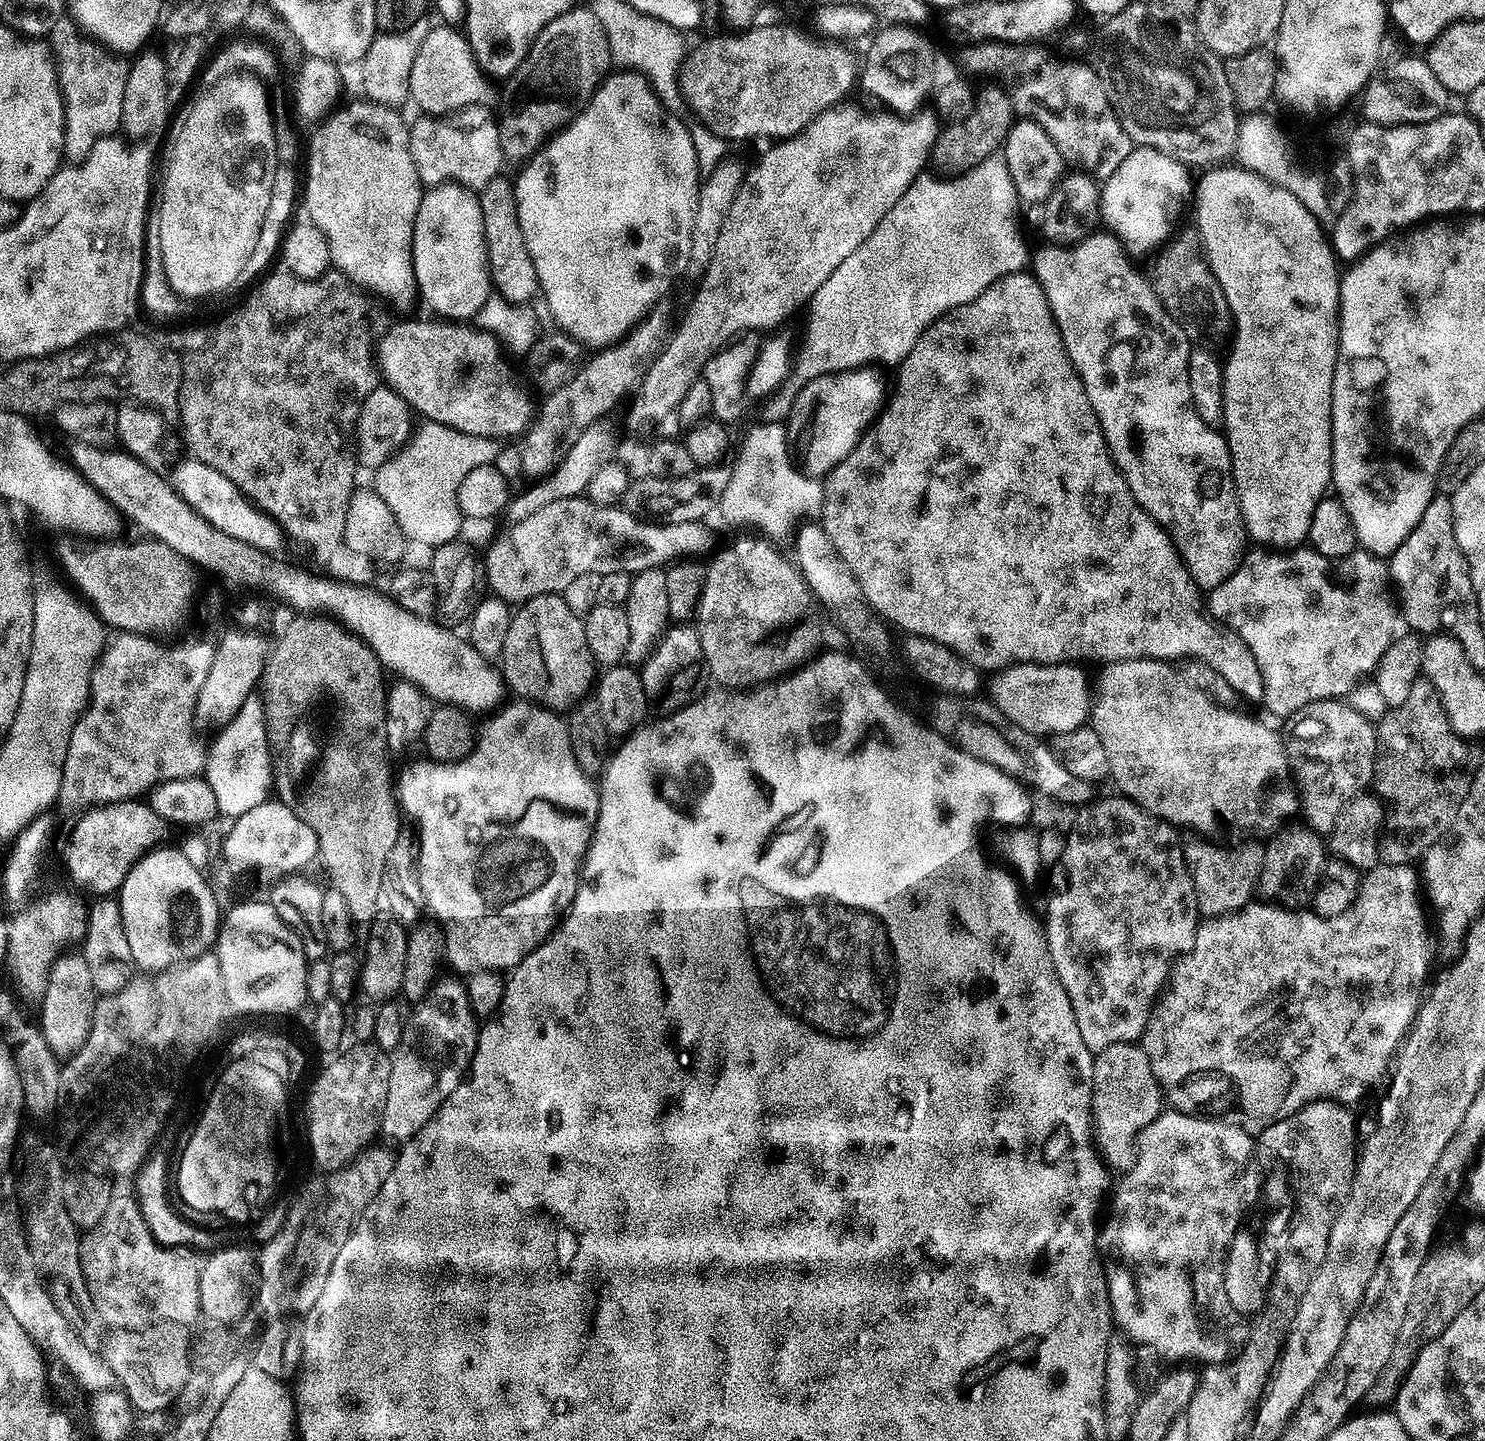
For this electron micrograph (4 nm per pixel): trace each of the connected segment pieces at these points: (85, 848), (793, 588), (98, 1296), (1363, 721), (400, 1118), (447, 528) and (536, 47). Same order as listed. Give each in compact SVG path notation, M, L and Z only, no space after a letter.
M141 799L113 800L99 806L89 807L76 820L72 828L72 837L64 848L64 864L68 867L68 876L80 888L85 888L96 898L108 898L119 893L124 884L126 874L130 874L132 867L143 858L145 852L165 843L164 835L170 831L169 825L154 814L151 807Z
M759 535L740 536L733 544L728 544L720 553L717 551L711 557L712 561L707 561L706 571L704 573L704 585L702 586L702 598L700 605L696 607L694 617L694 627L696 633L700 636L702 642L702 650L704 657L708 663L708 675L713 681L717 680L717 685L723 686L728 690L747 690L758 684L767 684L768 681L777 679L805 664L813 659L821 651L820 639L824 636L824 628L820 625L821 609L816 603L816 598L812 591L808 588L808 584L804 581L804 576L800 573L799 568L791 559L788 560L779 552L777 545L768 538L761 538Z
M113 1195L106 1206L106 1214L102 1214L102 1222L98 1222L98 1226L91 1229L80 1241L80 1261L84 1263L84 1285L88 1288L87 1299L92 1301L95 1319L101 1325L104 1323L106 1327L116 1328L112 1330L119 1330L120 1332L139 1332L141 1328L149 1328L152 1324L161 1324L162 1322L178 1322L179 1324L189 1326L195 1325L195 1320L201 1319L202 1316L200 1311L200 1270L202 1260L201 1257L196 1257L196 1254L191 1248L166 1248L163 1244L158 1243L154 1238L154 1234L150 1234L150 1230L142 1218L140 1207L136 1204L135 1195Z
M1337 698L1335 700L1319 700L1313 704L1308 704L1301 712L1297 712L1294 719L1291 721L1292 729L1286 732L1286 743L1284 749L1288 755L1288 766L1292 770L1293 777L1298 781L1299 787L1302 789L1303 799L1306 801L1306 812L1308 808L1308 820L1312 831L1321 834L1330 834L1334 830L1334 826L1338 822L1338 818L1342 814L1342 810L1354 799L1355 796L1361 795L1365 791L1364 788L1368 783L1373 783L1374 777L1378 772L1378 728L1373 721L1369 720L1358 710L1352 708L1351 703L1345 702L1343 699Z
M463 983L446 985L440 992L440 1000L427 1004L423 1005L425 1008L413 1020L411 1017L403 1042L395 1052L391 1053L390 1090L380 1119L379 1135L393 1140L396 1146L403 1146L407 1140L414 1138L414 1134L418 1134L418 1130L422 1130L422 1126L426 1126L426 1122L434 1118L442 1102L446 1102L446 1098L454 1094L454 1090L472 1067L472 1055L476 1049L478 1021L468 1004L468 993Z
M430 422L424 427L396 456L375 469L374 487L382 502L394 510L394 518L398 518L405 537L434 549L461 535L459 486L472 470L491 465L501 445L494 440L462 434L450 426Z
M577 6L569 12L558 14L558 18L554 18L540 31L538 38L530 46L528 56L520 63L514 75L507 77L504 105L500 112L498 108L500 145L505 157L509 161L527 161L553 134L559 133L561 128L572 121L613 68L610 42L606 42L606 30L602 30L602 22L598 22L591 7Z

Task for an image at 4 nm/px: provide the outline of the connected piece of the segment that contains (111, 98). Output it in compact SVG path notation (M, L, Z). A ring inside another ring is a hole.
M68 14L54 22L54 30L48 32L46 40L56 61L60 93L64 96L64 155L69 161L79 162L87 158L90 150L94 150L94 142L121 131L122 94L126 94L129 61L111 48L105 48L98 39L93 39Z

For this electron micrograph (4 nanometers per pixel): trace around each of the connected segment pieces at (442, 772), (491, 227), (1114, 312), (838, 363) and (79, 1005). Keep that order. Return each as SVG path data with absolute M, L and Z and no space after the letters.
M523 698L513 699L513 704L505 703L499 710L487 717L484 729L479 729L476 744L465 760L456 760L452 764L437 764L435 760L421 758L404 769L399 769L394 780L394 792L398 797L399 807L403 815L416 823L420 831L420 849L414 852L414 867L418 882L422 886L424 903L427 911L437 916L439 927L444 933L444 950L447 963L453 964L463 974L476 972L507 973L516 968L536 947L552 935L562 917L572 907L572 899L576 897L576 885L580 869L584 863L584 855L592 841L592 831L596 828L600 813L600 790L597 781L589 773L584 772L574 756L570 746L568 726L560 720L555 711L542 708Z
M495 176L478 196L482 206L482 230L486 234L488 272L492 276L493 289L503 300L517 306L528 306L535 296L537 299L540 283L534 270L534 262L530 258L530 250L526 250L526 242L522 238L522 226L518 222L516 189L513 181L507 180L506 176Z
M1096 230L1093 231L1091 236L1087 236L1085 240L1079 240L1076 244L1061 246L1045 243L1043 247L1038 249L1036 253L1031 253L1030 271L1042 286L1042 294L1046 294L1046 302L1050 306L1050 310L1054 314L1054 322L1062 334L1066 354L1070 358L1074 370L1080 376L1082 386L1086 390L1086 398L1090 398L1090 406L1102 426L1102 434L1108 443L1113 462L1126 478L1126 486L1130 486L1134 498L1154 517L1156 523L1168 533L1172 545L1176 547L1177 554L1184 559L1184 565L1188 568L1190 578L1196 583L1196 587L1201 590L1211 590L1222 586L1222 582L1226 582L1226 578L1230 578L1230 574L1234 574L1234 570L1238 570L1240 561L1246 555L1246 547L1244 548L1246 533L1244 531L1242 510L1240 509L1238 494L1232 477L1232 459L1230 458L1228 442L1224 438L1223 431L1217 430L1213 425L1202 422L1202 418L1198 418L1198 410L1194 410L1194 402L1190 398L1188 363L1194 344L1193 341L1188 341L1190 339L1189 333L1183 324L1179 324L1169 314L1166 306L1158 298L1158 294L1154 294L1151 279L1145 273L1143 276L1132 265L1133 257L1128 249L1111 232Z
M997 154L986 158L970 171L944 179L948 180L941 182L937 192L924 192L925 181L923 179L915 180L910 186L910 190L906 190L906 194L902 194L902 198L898 198L898 202L892 207L890 214L886 214L886 218L882 218L882 222L878 222L878 226L872 231L870 238L866 238L866 242L862 242L862 246L858 246L858 250L854 250L854 254L850 254L850 258L846 258L846 262L842 262L842 266L831 275L816 300L818 308L808 332L808 345L805 346L801 358L799 355L794 364L800 372L800 376L796 376L796 384L807 384L809 380L816 380L820 376L848 374L853 370L864 370L868 368L867 364L899 366L906 358L906 354L910 354L910 350L914 350L914 342L918 342L921 334L939 316L945 316L958 306L966 306L966 302L974 302L974 298L981 296L986 289L1003 279L1004 276L1025 271L1028 252L1022 248L1022 240L1016 230L1018 197L1014 190L1014 182L1010 182L1010 170L1006 170L1003 155Z
M61 954L52 964L48 975L48 985L40 1004L38 1027L46 1038L50 1050L57 1058L67 1058L77 1052L86 1042L92 1025L92 1015L96 1009L98 993L94 982L90 982L90 966L83 954L67 956Z

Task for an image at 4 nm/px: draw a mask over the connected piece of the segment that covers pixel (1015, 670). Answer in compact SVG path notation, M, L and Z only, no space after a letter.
M1079 663L1070 664L1012 664L1007 669L1001 669L991 677L992 698L995 707L1014 726L1022 726L1028 731L1043 738L1066 734L1068 731L1078 730L1089 723L1093 714L1094 688L1088 685L1088 676L1083 672Z

